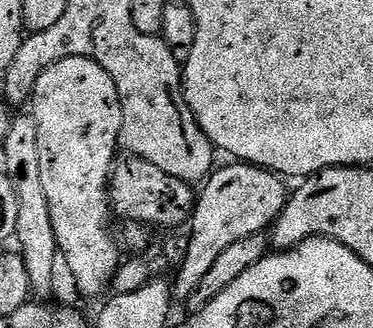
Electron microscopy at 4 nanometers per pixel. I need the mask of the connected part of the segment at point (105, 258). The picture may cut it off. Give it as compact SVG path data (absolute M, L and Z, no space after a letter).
M78 55L60 59L35 81L31 114L39 129L39 178L43 194L47 196L47 209L51 213L51 229L55 231L58 252L63 256L64 266L65 263L69 266L69 275L79 294L89 299L96 295L104 296L104 291L111 287L119 270L117 243L109 232L109 176L113 174L113 150L118 150L123 125L117 80L94 59Z

